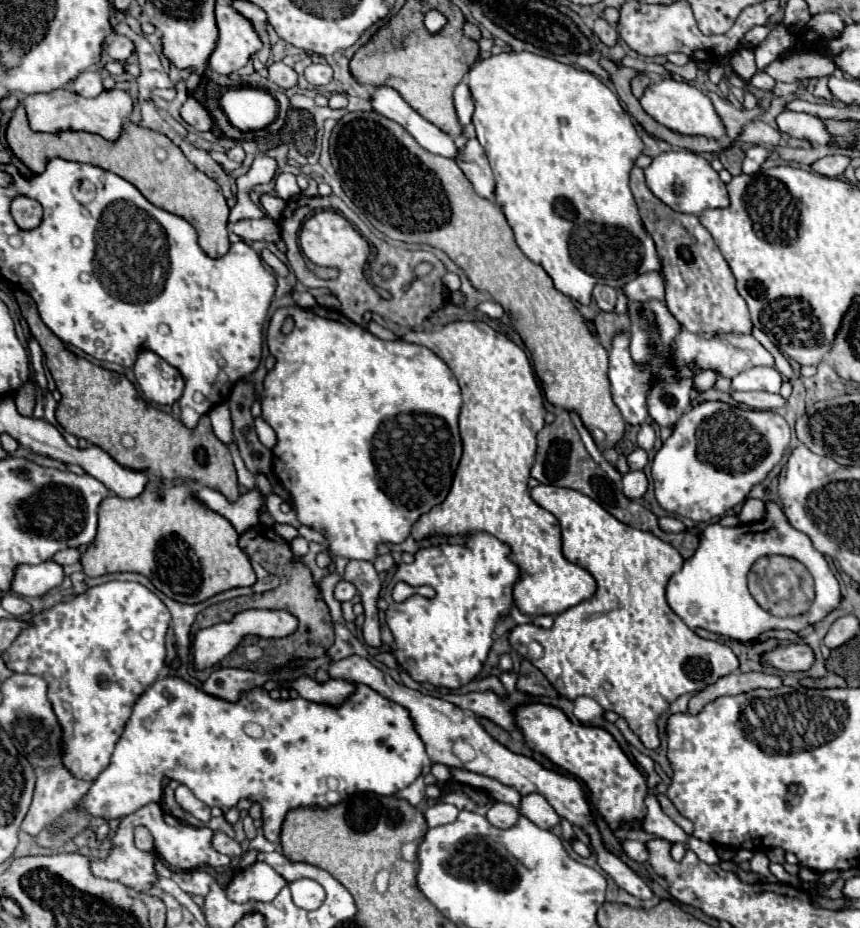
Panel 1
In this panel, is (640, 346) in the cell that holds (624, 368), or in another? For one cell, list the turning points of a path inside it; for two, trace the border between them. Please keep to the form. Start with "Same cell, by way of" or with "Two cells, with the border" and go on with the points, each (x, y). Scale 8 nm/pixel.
Two cells, with the border (627, 333), (629, 335), (629, 350), (633, 362), (640, 369), (647, 371), (647, 374), (651, 375), (651, 385), (646, 391), (649, 419)

